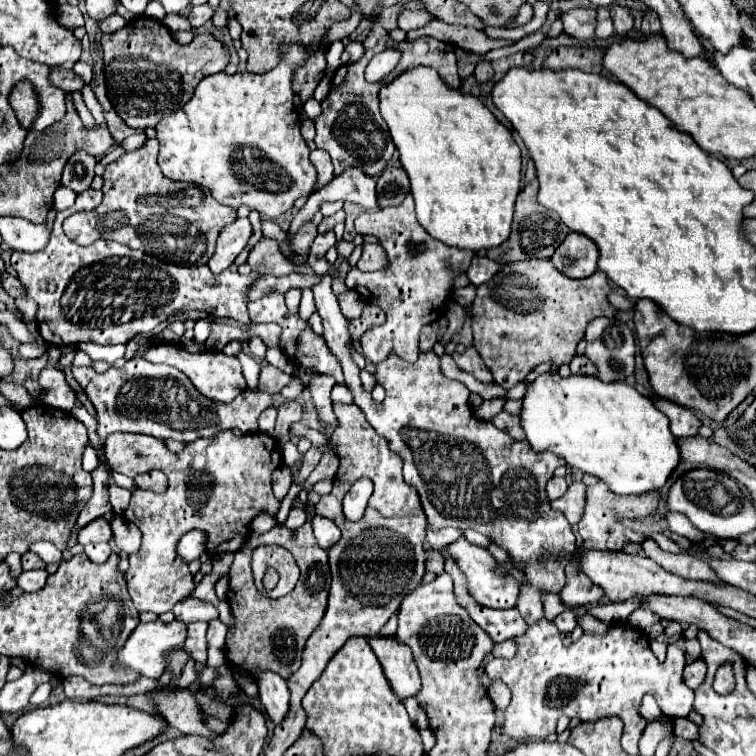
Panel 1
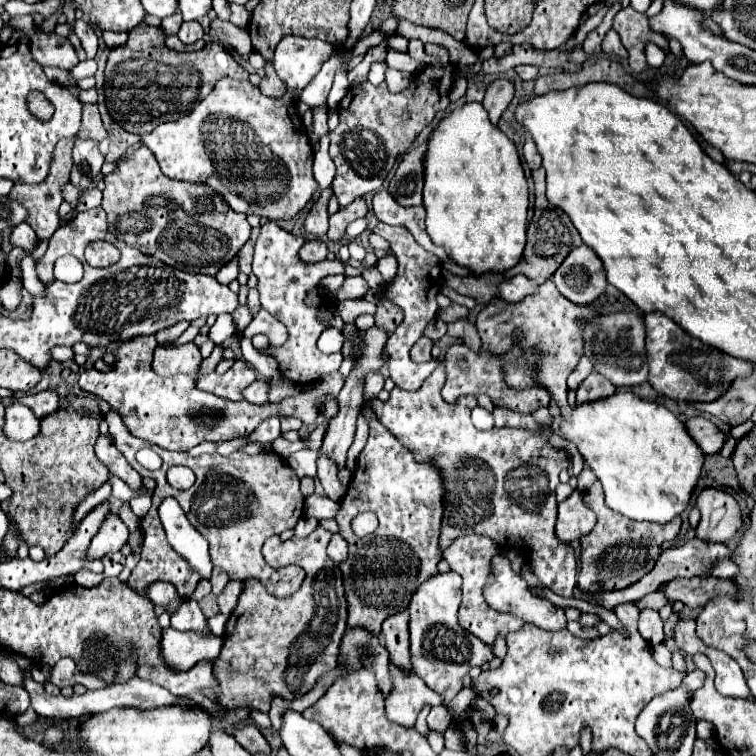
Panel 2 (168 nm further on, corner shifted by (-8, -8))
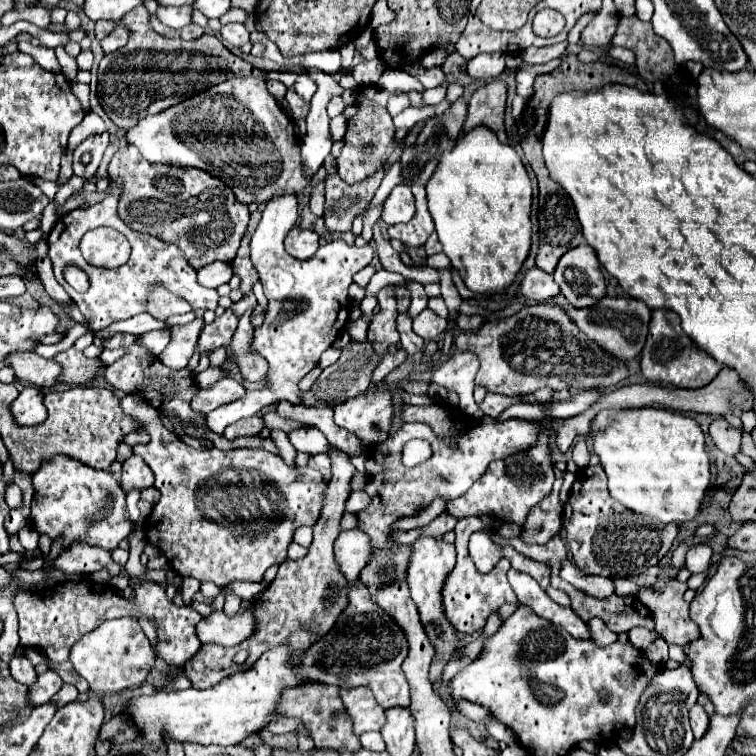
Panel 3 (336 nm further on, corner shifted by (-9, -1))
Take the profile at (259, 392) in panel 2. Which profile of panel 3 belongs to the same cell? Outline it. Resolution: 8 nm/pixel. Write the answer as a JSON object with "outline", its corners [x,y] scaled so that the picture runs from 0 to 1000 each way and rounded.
{"outline":[[[295,500],[284,505],[284,511],[276,513],[261,513],[258,532],[253,532],[255,542],[263,542],[266,548],[276,548],[279,542],[303,534],[324,521],[324,513],[319,505],[311,505],[306,500]]]}

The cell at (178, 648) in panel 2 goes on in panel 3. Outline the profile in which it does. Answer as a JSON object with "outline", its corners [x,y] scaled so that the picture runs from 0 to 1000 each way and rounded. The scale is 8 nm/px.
{"outline":[[[324,794],[316,804],[313,812],[303,815],[295,807],[292,810],[282,810],[279,815],[269,817],[261,825],[261,841],[269,852],[282,849],[282,852],[292,852],[292,854],[313,854],[321,847],[327,847],[337,833],[340,833],[340,823],[337,823],[337,812],[335,812],[335,794]]]}

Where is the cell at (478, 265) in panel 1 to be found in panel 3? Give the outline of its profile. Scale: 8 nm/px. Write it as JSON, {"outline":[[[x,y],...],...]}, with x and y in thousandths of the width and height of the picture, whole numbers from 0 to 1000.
{"outline":[[[713,354],[697,357],[692,373],[689,373],[689,389],[700,397],[716,399],[724,394],[737,394],[742,389],[739,378],[731,370],[731,362],[724,362]]]}

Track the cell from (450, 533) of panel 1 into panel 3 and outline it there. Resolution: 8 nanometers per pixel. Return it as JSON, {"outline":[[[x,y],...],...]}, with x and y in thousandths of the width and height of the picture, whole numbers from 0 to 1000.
{"outline":[[[623,683],[623,685],[610,685],[607,693],[602,696],[602,725],[604,725],[604,746],[602,751],[597,754],[597,759],[591,759],[591,770],[586,775],[586,812],[589,817],[597,823],[597,828],[610,836],[610,839],[628,839],[628,836],[636,836],[639,828],[642,828],[642,820],[644,815],[663,804],[665,799],[676,799],[676,796],[684,796],[681,791],[681,783],[676,780],[673,770],[671,770],[671,754],[676,751],[671,741],[663,741],[647,759],[636,759],[626,741],[620,738],[620,730],[618,730],[618,717],[620,717],[620,709],[628,704],[628,701],[649,701],[647,696],[642,696],[631,683]]]}

